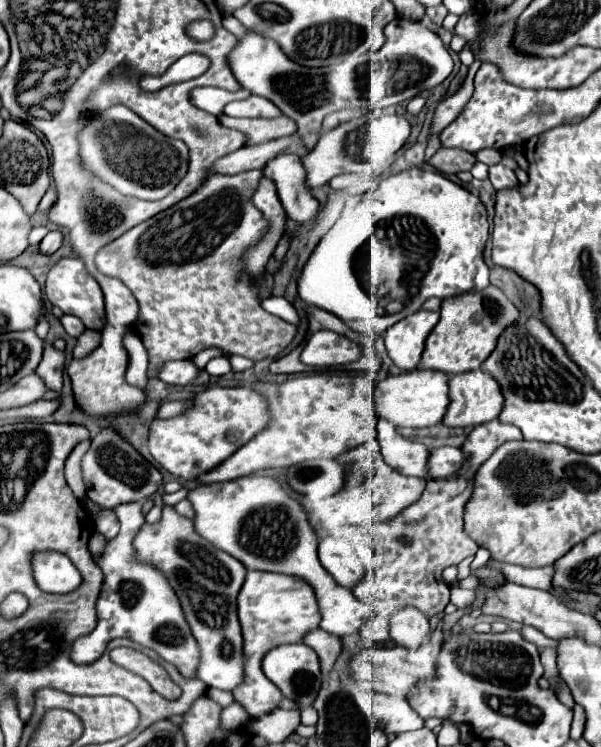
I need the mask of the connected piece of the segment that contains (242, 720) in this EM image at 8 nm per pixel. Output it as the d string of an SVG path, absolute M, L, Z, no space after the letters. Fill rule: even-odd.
M235 702L227 708L223 708L221 712L221 718L219 718L219 726L225 728L225 730L237 730L239 726L245 726L249 722L245 710Z

